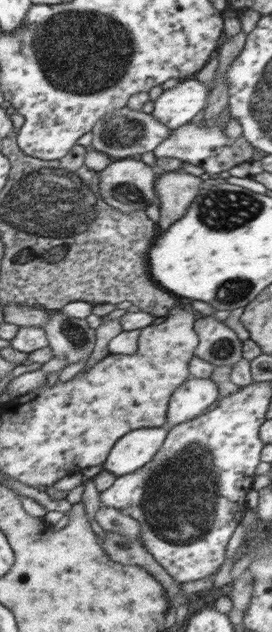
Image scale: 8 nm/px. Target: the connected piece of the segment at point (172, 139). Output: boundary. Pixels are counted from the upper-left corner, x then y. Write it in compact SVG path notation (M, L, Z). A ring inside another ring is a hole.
M191 122L172 129L170 135L153 149L155 159L171 157L172 159L179 159L181 162L186 161L192 165L198 165L207 175L218 174L241 163L250 162L252 161L250 158L252 153L254 153L254 147L242 135L238 139L230 139L218 126L203 125L202 123L194 125Z

